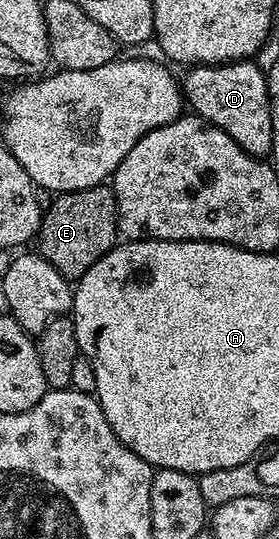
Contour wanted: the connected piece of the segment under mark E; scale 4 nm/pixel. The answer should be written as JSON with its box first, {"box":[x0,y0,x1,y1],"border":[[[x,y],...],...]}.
{"box":[35,184,118,280],"border":[[[102,184],[86,190],[66,190],[54,198],[57,199],[50,206],[44,207],[35,246],[41,257],[64,278],[76,280],[83,277],[91,264],[118,245],[117,197],[108,185]]]}

